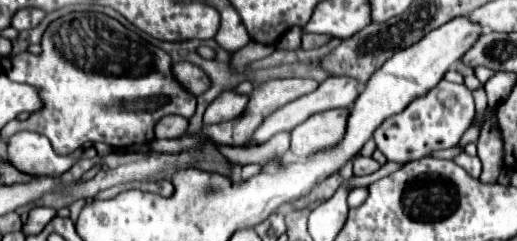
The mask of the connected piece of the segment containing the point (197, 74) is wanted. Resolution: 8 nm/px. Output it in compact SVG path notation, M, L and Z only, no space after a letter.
M178 62L178 64L172 64L172 72L174 72L174 78L194 96L200 96L202 92L206 92L210 88L210 80L206 78L206 74L194 66L194 64L188 64L188 62Z

